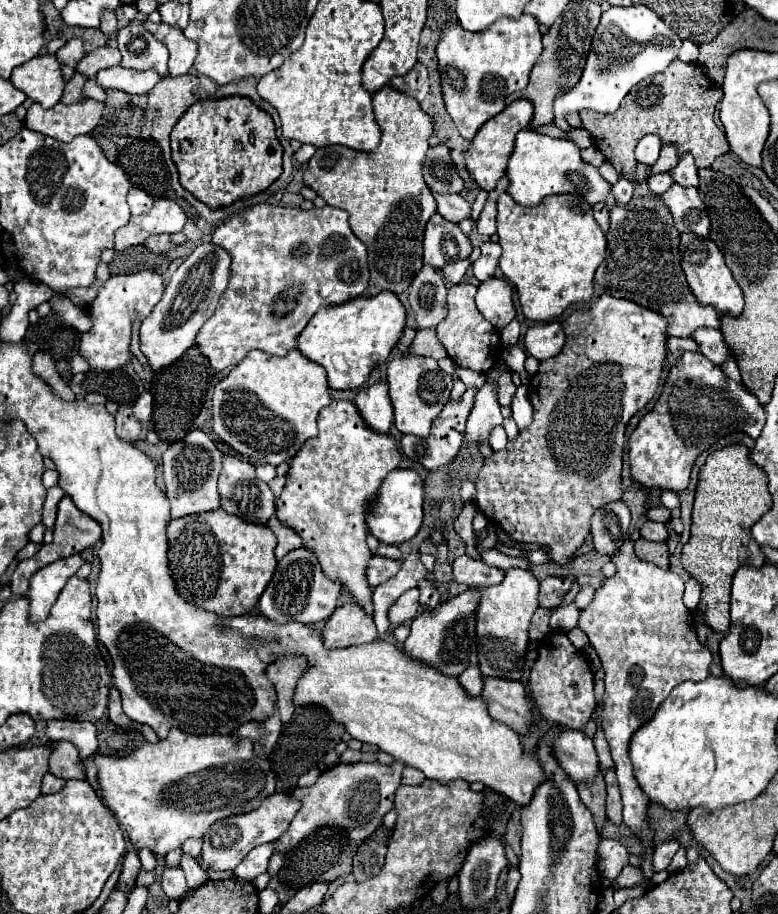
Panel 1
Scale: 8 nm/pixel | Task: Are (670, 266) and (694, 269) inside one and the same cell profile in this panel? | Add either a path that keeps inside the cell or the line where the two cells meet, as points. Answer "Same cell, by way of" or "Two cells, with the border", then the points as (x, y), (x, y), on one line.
Two cells, with the border (681, 233), (679, 253), (681, 256), (681, 267), (688, 281), (688, 286), (696, 300), (702, 306), (714, 307), (720, 318)

